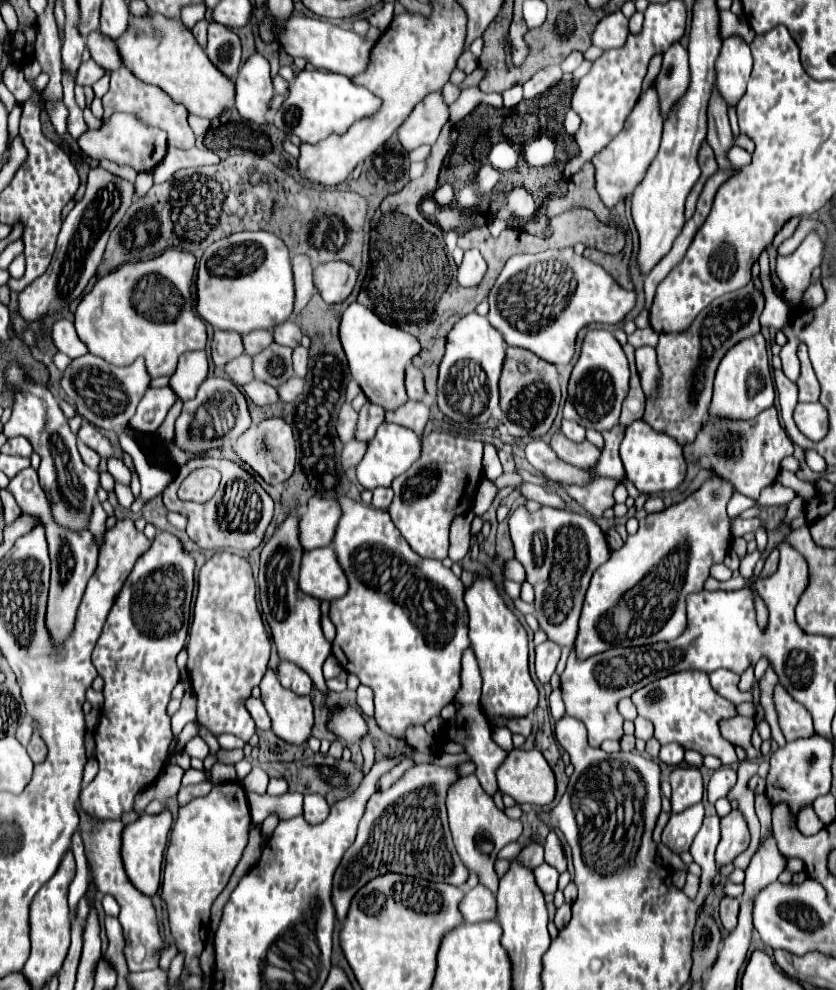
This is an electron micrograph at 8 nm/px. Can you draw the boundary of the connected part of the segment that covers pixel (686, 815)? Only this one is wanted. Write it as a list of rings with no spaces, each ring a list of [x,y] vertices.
[[[702,803],[692,805],[690,809],[672,815],[668,825],[664,827],[662,843],[678,855],[688,851],[696,833],[702,827],[702,819],[704,819],[704,805]]]

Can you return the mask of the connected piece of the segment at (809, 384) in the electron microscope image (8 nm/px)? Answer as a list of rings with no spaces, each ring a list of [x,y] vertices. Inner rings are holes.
[[[804,343],[798,345],[798,359],[800,359],[800,365],[802,365],[800,379],[796,381],[796,385],[800,389],[800,401],[818,401],[820,385],[818,385],[818,379],[812,371],[812,365],[810,365],[810,359],[808,359],[808,349],[804,347]]]

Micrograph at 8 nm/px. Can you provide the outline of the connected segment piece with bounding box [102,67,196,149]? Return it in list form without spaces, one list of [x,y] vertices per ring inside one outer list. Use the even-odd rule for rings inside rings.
[[[122,67],[120,71],[112,71],[110,75],[110,89],[108,93],[102,97],[104,103],[104,117],[112,115],[114,111],[122,111],[122,113],[136,113],[140,115],[140,119],[144,119],[144,123],[148,125],[156,125],[160,129],[164,129],[168,133],[168,145],[170,147],[178,147],[178,149],[190,149],[196,143],[196,137],[192,133],[187,117],[186,108],[177,103],[168,103],[168,95],[156,87],[156,85],[148,85],[142,83],[140,79],[136,79],[136,75]],[[154,121],[154,123],[152,123]]]

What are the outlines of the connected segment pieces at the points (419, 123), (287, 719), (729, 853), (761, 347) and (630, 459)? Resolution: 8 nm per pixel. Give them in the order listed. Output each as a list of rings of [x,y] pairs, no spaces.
[[[442,91],[428,93],[410,113],[410,117],[400,125],[398,137],[400,143],[412,151],[418,145],[432,145],[440,133],[440,129],[448,123],[450,109],[444,105]]]
[[[274,669],[266,671],[260,689],[262,701],[272,717],[272,731],[288,743],[306,743],[314,723],[310,697],[298,697],[294,691],[284,689]]]
[[[732,809],[722,821],[720,821],[720,843],[716,849],[716,867],[718,875],[720,869],[728,863],[732,863],[740,853],[744,853],[750,845],[750,831],[746,827],[746,821],[740,811]]]
[[[762,333],[736,343],[720,361],[714,379],[714,397],[710,405],[712,415],[730,419],[754,419],[760,411],[774,405],[774,383],[768,365],[768,349]]]
[[[638,419],[630,427],[626,427],[626,435],[620,443],[620,457],[626,469],[626,477],[640,493],[652,495],[662,491],[674,491],[686,479],[686,461],[682,457],[680,443],[668,433],[652,429],[644,419]]]

